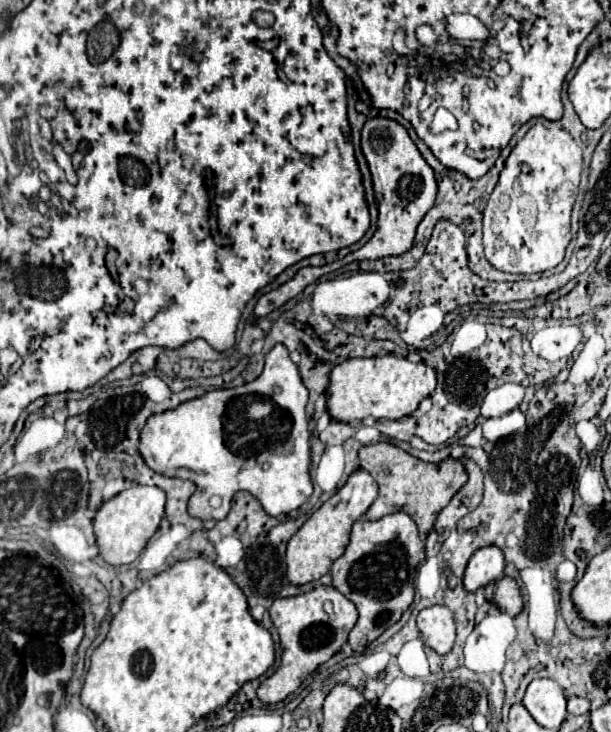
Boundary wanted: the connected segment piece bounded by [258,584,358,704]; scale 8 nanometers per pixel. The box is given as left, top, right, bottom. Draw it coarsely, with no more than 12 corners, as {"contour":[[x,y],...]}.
{"contour":[[332,586],[278,598],[282,664],[258,688],[282,702],[348,640],[356,606]]}

